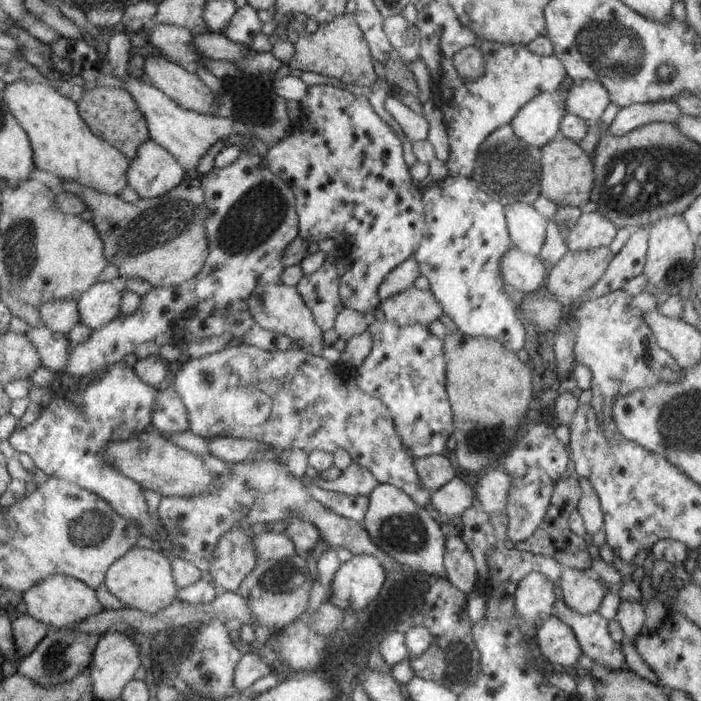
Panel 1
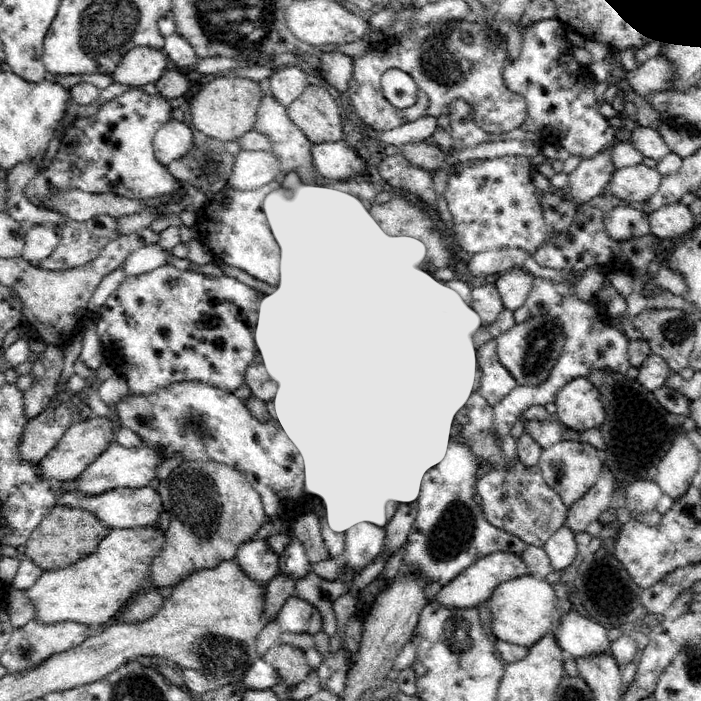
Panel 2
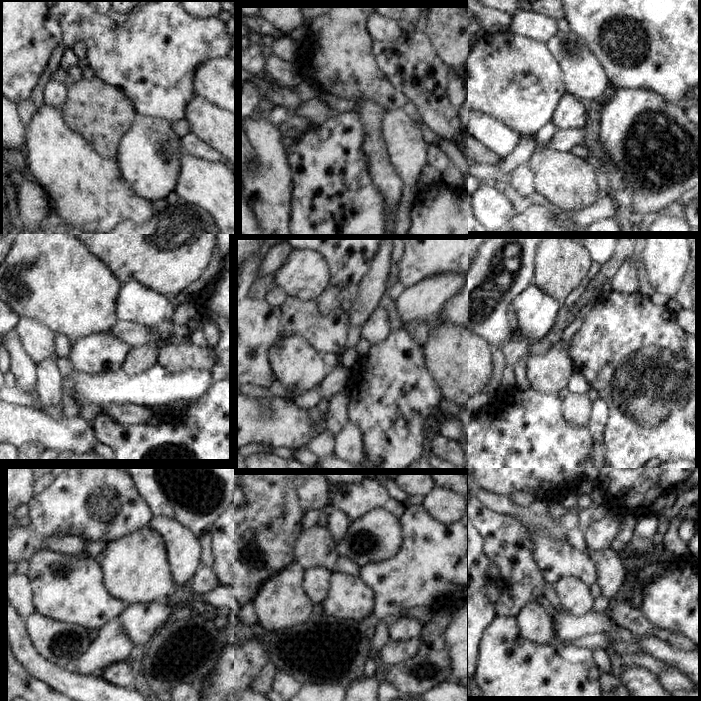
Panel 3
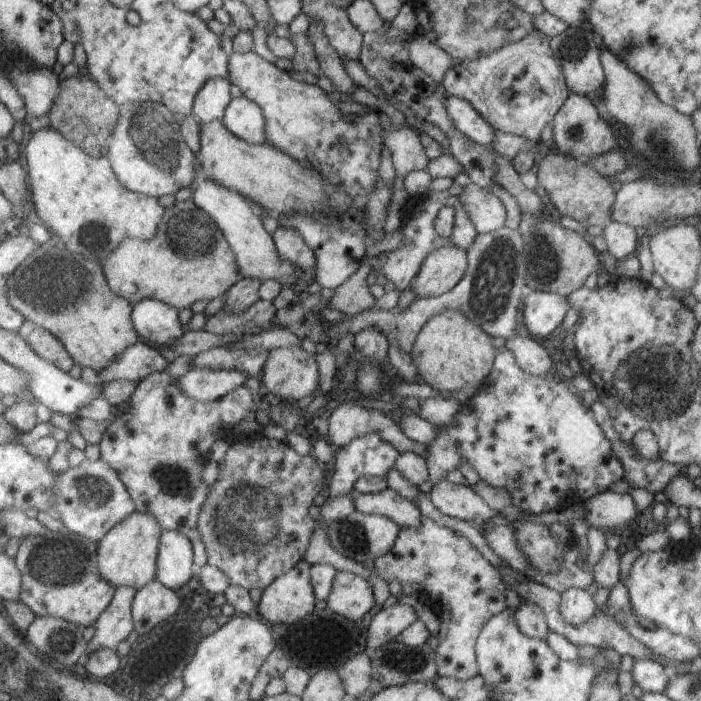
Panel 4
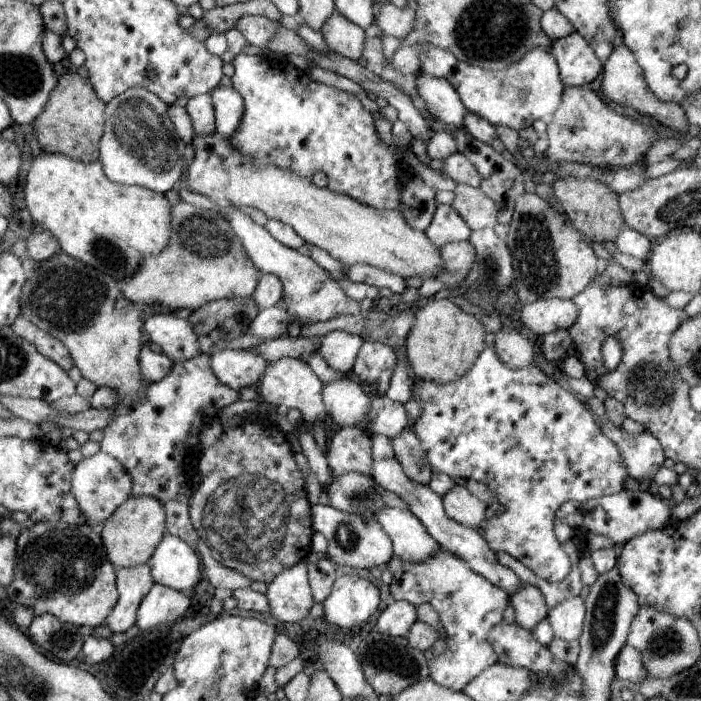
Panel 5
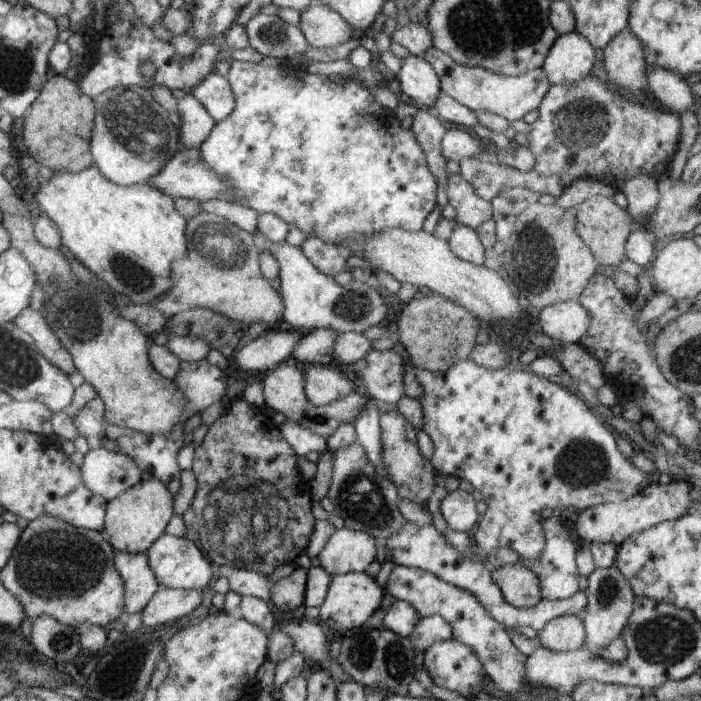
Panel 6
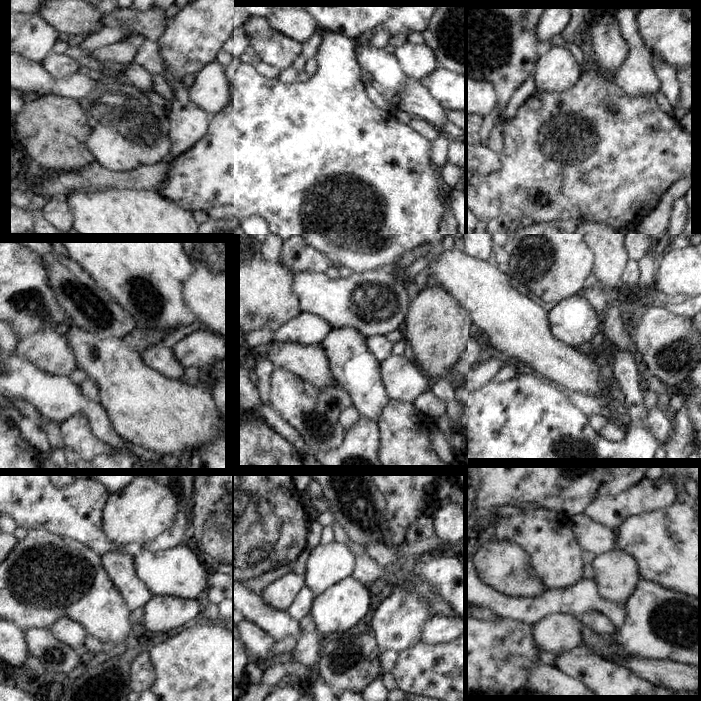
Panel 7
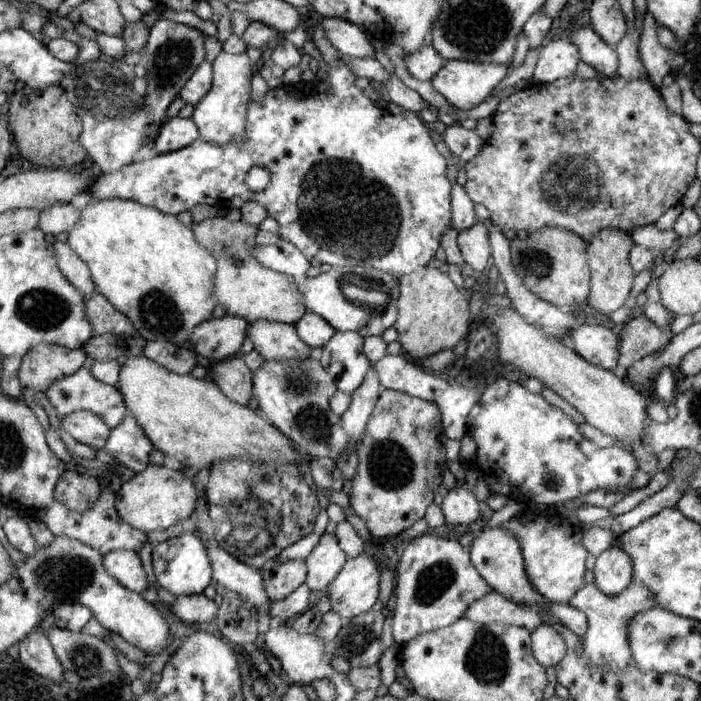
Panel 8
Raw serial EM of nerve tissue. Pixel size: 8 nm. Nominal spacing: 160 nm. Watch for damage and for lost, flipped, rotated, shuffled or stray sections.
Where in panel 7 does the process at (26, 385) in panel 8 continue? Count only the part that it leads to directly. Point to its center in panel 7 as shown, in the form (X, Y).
(48, 350)

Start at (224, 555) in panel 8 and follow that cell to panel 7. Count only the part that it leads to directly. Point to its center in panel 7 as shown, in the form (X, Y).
(252, 606)

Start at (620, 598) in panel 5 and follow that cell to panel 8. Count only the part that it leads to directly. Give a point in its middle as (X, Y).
(613, 570)

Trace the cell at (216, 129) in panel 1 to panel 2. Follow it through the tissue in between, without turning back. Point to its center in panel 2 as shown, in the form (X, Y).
(118, 465)

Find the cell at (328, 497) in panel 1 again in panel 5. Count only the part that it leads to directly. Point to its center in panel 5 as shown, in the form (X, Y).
(412, 542)

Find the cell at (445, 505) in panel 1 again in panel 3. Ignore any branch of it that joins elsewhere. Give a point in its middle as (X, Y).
(447, 506)

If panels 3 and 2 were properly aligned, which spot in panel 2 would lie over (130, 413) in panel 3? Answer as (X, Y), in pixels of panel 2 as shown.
(374, 575)

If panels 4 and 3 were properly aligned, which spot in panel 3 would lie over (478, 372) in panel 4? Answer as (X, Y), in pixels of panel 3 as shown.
(472, 377)

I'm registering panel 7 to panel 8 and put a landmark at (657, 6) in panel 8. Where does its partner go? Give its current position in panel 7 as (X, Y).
(655, 17)

